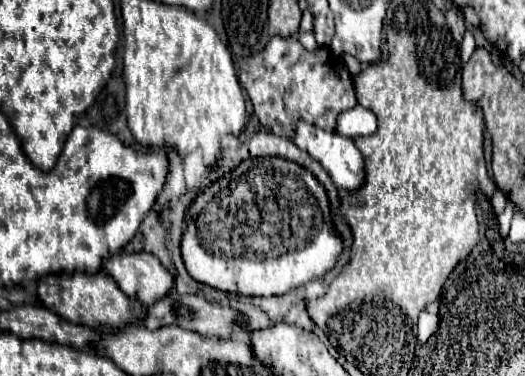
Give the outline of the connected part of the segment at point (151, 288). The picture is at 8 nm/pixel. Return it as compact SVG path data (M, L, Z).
M149 252L115 254L105 262L105 270L131 300L145 306L153 306L159 298L167 296L175 284L171 272Z

